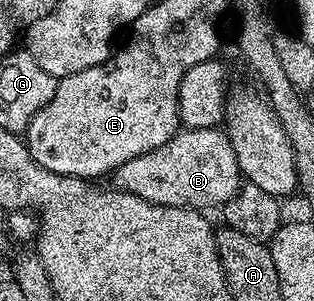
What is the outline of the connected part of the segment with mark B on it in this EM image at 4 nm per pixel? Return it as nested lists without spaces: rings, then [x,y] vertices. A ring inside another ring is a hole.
[[[200,128],[199,130],[183,129],[175,133],[173,138],[160,148],[152,152],[144,152],[116,168],[112,175],[113,185],[119,190],[128,192],[132,196],[140,196],[140,200],[148,200],[154,204],[165,206],[188,206],[192,210],[205,211],[205,206],[221,208],[226,205],[232,196],[236,196],[244,179],[240,168],[236,164],[236,152],[230,143],[230,137],[226,135],[225,129]]]

